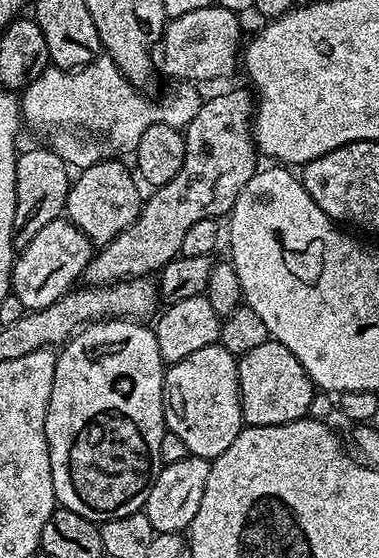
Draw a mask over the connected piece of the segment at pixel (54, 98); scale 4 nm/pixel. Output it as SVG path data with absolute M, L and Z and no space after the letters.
M101 55L89 65L83 65L81 69L57 69L55 67L44 69L38 75L38 79L34 79L19 94L20 115L27 128L29 125L32 129L41 129L48 136L47 144L66 163L78 160L84 153L84 141L80 138L80 128L97 133L100 136L101 147L108 152L105 154L109 158L116 159L124 155L120 153L135 154L138 139L142 139L146 127L166 123L166 127L174 127L181 131L188 128L190 119L198 115L202 96L200 97L199 91L196 90L199 88L193 82L177 80L174 86L176 89L169 91L165 101L151 101L144 91L129 83L126 75L118 71L116 64L107 55Z

